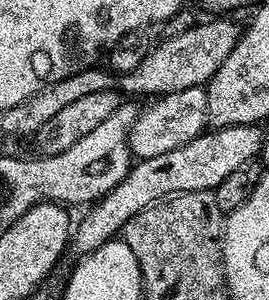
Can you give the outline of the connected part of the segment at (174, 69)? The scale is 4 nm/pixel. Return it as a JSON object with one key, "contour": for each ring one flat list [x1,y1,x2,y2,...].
{"contour":[[209,18,206,24,198,22,178,36,166,35,162,44,154,43,150,47,149,53,139,62,139,66,135,66,130,72,120,73,119,80,121,80,122,88,120,88,120,91,122,93,134,92,137,96,149,96,147,98,158,98,167,95,169,92,208,85,210,78,215,74,215,70,219,70,219,66,223,66,227,54,231,54,231,50,235,50,239,39,239,28,236,28,229,20,232,19]]}

